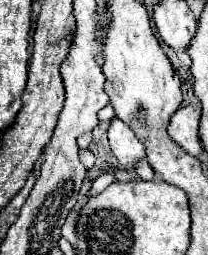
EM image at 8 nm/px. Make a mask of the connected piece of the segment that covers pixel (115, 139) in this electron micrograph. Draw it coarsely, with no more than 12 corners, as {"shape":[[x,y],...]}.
{"shape":[[114,117],[108,129],[118,167],[134,171],[144,145],[124,121]]}

